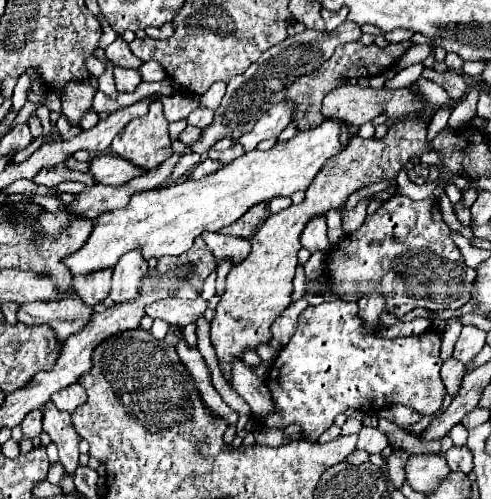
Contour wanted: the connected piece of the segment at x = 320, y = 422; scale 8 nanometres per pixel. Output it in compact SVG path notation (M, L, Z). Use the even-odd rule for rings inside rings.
M323 302L319 306L307 306L297 322L297 330L289 344L279 350L279 356L271 364L267 388L271 392L275 410L267 416L259 416L257 422L263 428L287 428L289 424L299 424L303 438L309 442L317 442L319 436L333 424L335 416L345 412L347 408L363 410L363 412L377 412L391 404L411 406L417 412L429 416L439 410L445 386L441 382L441 358L439 346L441 336L435 330L427 330L419 336L409 338L381 338L377 332L363 332L363 320L359 320L355 302Z

